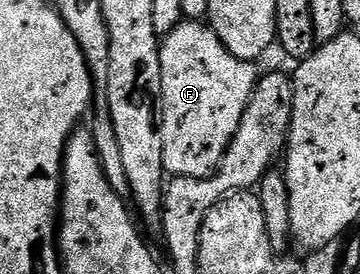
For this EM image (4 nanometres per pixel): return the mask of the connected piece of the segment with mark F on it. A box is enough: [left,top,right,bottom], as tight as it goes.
[160,21,257,180]

